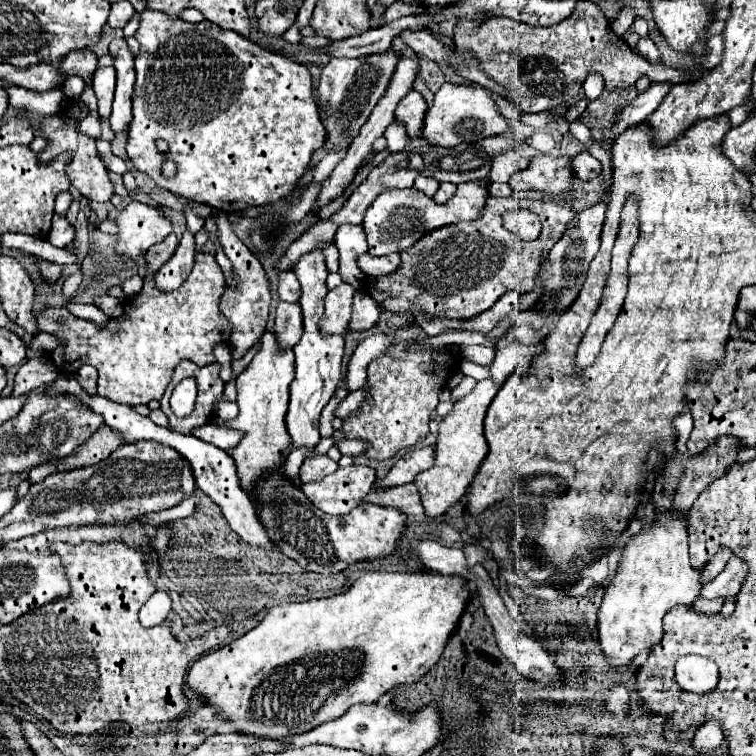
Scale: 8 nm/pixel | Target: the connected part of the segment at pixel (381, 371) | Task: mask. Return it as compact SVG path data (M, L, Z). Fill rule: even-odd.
M416 321L406 323L404 327L396 329L394 345L388 347L380 357L376 357L368 365L368 379L366 379L366 397L362 405L344 417L342 433L346 439L362 439L368 443L364 455L370 459L388 459L394 457L400 449L412 447L428 435L428 421L430 411L438 405L438 393L446 387L446 381L458 371L456 361L462 359L460 353L452 353L450 347L438 349L410 349L412 341L420 341L428 337L422 331L408 331L410 325Z

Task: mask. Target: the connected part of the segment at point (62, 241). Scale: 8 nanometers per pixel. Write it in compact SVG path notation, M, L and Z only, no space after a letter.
M54 213L48 241L50 241L54 247L68 247L68 245L74 241L74 233L76 233L76 231L74 231L72 223L70 223L66 217Z

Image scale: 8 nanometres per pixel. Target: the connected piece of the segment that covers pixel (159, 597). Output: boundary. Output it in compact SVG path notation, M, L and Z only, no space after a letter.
M158 591L142 607L142 611L140 611L140 623L144 627L154 627L154 625L158 625L158 623L162 623L166 619L166 615L170 613L170 609L172 609L170 595L164 593L164 591Z

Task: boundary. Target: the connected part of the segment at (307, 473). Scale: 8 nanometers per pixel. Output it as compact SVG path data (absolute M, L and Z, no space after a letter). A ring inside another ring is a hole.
M314 455L308 457L302 467L300 467L300 481L310 483L310 481L322 481L326 475L334 473L338 469L338 463L332 461L328 455Z

